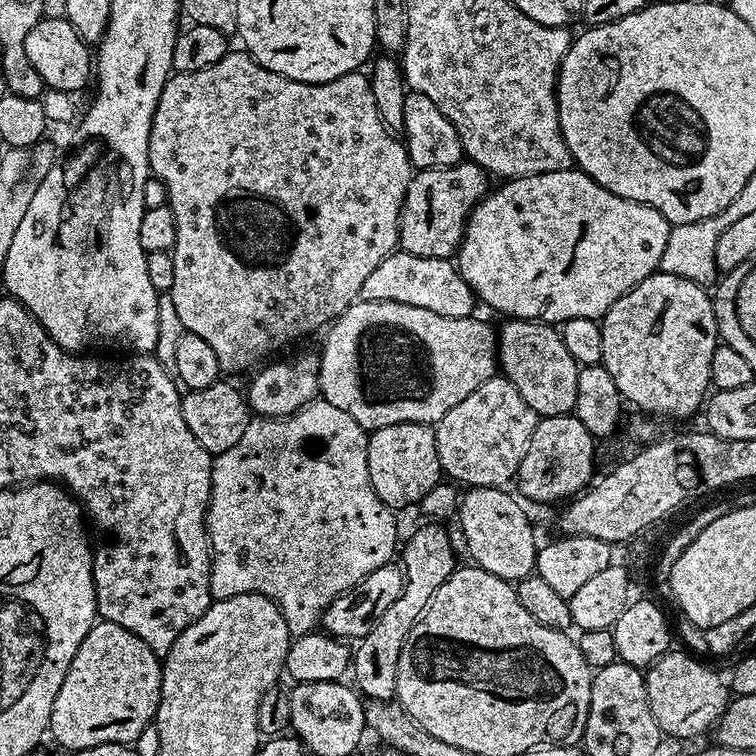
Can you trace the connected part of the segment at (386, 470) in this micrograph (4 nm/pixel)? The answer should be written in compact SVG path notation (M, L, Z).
M395 424L394 426L386 426L385 428L377 428L369 435L368 438L368 460L369 460L369 474L370 482L373 483L373 488L378 494L378 498L382 502L389 505L393 510L400 510L407 504L419 505L425 498L426 494L430 494L430 490L434 490L434 486L441 483L442 473L440 470L440 463L438 462L438 446L436 445L436 429L431 424Z

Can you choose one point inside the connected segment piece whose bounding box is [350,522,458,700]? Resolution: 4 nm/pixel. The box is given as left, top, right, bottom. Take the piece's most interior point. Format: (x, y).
(429, 559)

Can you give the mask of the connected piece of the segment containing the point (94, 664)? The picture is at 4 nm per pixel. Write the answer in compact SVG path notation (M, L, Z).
M97 619L90 634L82 638L82 646L78 646L78 654L74 654L70 670L66 670L66 678L62 678L62 690L58 690L58 698L54 698L54 710L48 723L50 736L73 753L103 744L131 745L140 737L142 730L155 721L160 705L161 671L161 657L152 652L142 638L130 634L130 630L114 622Z

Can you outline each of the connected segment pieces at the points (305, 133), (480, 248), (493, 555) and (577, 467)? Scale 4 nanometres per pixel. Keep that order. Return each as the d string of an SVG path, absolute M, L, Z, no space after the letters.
M229 50L218 62L214 62L214 66L206 66L206 70L178 72L168 77L166 86L158 98L158 106L154 110L154 118L150 126L150 146L148 147L148 167L151 175L162 182L162 186L168 195L167 206L174 214L176 244L172 247L170 253L174 262L174 286L170 293L174 302L174 310L178 310L178 318L182 322L185 332L198 334L198 338L205 340L214 349L214 354L225 373L244 372L247 368L253 367L252 369L255 369L257 366L263 365L271 357L268 356L271 352L276 352L279 348L284 348L287 344L292 344L295 340L300 340L303 336L308 336L311 332L318 331L320 327L323 329L325 326L331 325L332 321L340 317L351 304L356 303L362 286L366 283L367 276L378 267L378 262L382 262L391 252L397 251L400 243L400 211L402 210L402 202L406 198L406 190L410 186L414 175L412 160L408 157L408 149L393 135L388 125L382 122L382 118L378 114L378 106L374 102L372 81L363 71L357 70L350 74L342 74L342 78L334 78L330 82L307 84L297 80L288 80L282 74L274 74L270 70L263 68L253 56L248 55L247 51L239 51Z
M575 167L563 168L557 172L534 174L533 176L517 176L509 179L500 189L489 191L488 195L477 204L474 211L468 215L468 225L464 228L464 237L454 257L454 263L460 269L462 278L475 292L477 301L481 305L489 304L496 312L501 312L501 317L513 320L534 320L541 324L563 326L570 318L590 318L600 320L608 313L610 306L614 306L624 294L638 286L643 279L656 272L661 267L668 250L668 239L673 230L673 225L654 206L638 204L633 200L626 200L603 188L594 182L585 172Z
M503 487L468 488L466 494L459 497L456 522L460 524L466 548L473 559L471 561L477 567L503 580L517 582L535 571L538 539L536 540L530 520L522 508L523 503L514 494L513 497L506 491L508 490Z
M575 414L545 416L537 419L536 429L528 443L528 449L522 458L520 469L516 471L514 477L515 483L520 483L521 493L519 492L519 495L525 501L533 500L536 504L552 504L555 500L562 500L560 502L564 502L569 498L579 496L581 492L585 491L593 483L594 477L597 475L596 445L598 445L597 441Z

